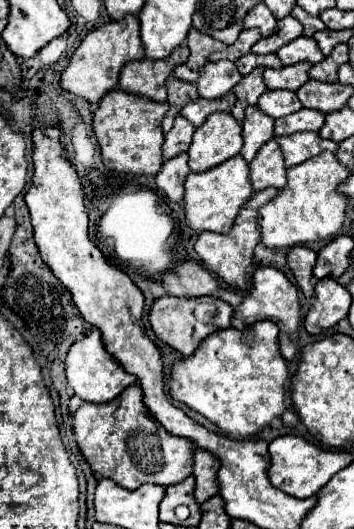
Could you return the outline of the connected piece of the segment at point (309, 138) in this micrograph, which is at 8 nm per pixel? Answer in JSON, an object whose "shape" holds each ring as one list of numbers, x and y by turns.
{"shape":[[294,133,294,137,292,135,276,137,276,141,282,147,288,169,308,161,314,155,320,155,322,151,336,153,336,149,338,149,338,143,322,139,318,133]]}

